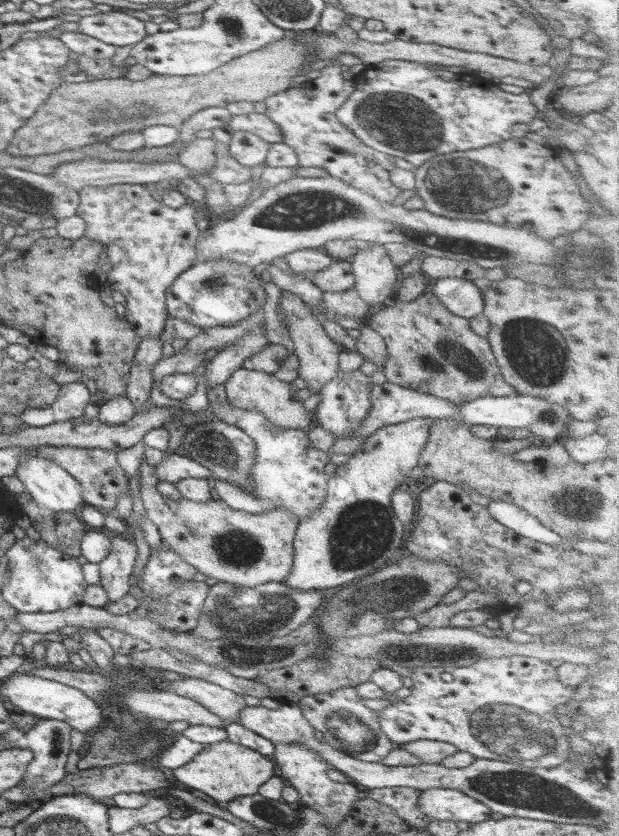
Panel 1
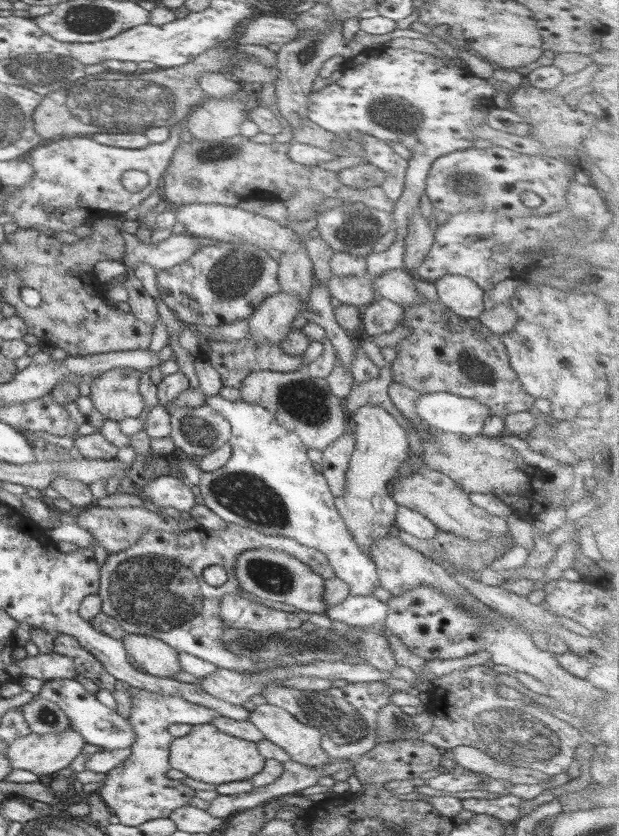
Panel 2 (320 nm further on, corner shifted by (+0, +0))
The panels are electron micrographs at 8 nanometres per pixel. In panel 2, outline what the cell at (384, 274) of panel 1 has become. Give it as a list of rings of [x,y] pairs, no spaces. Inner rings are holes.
[[[386,270],[372,281],[376,297],[383,297],[400,307],[411,306],[420,300],[420,294],[406,270]]]

